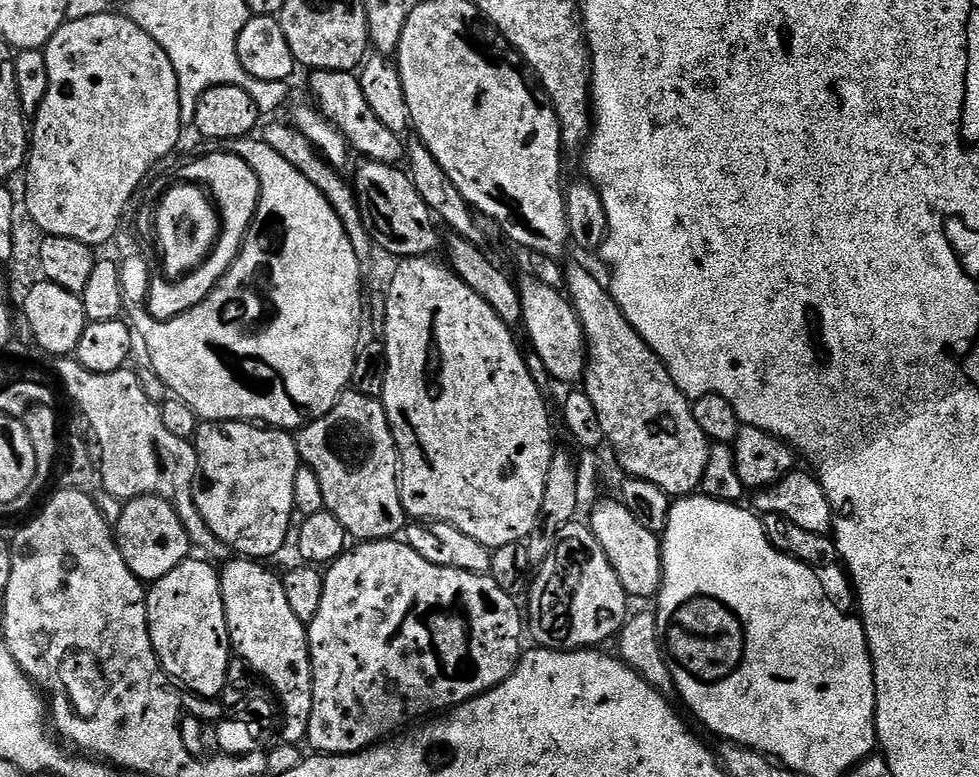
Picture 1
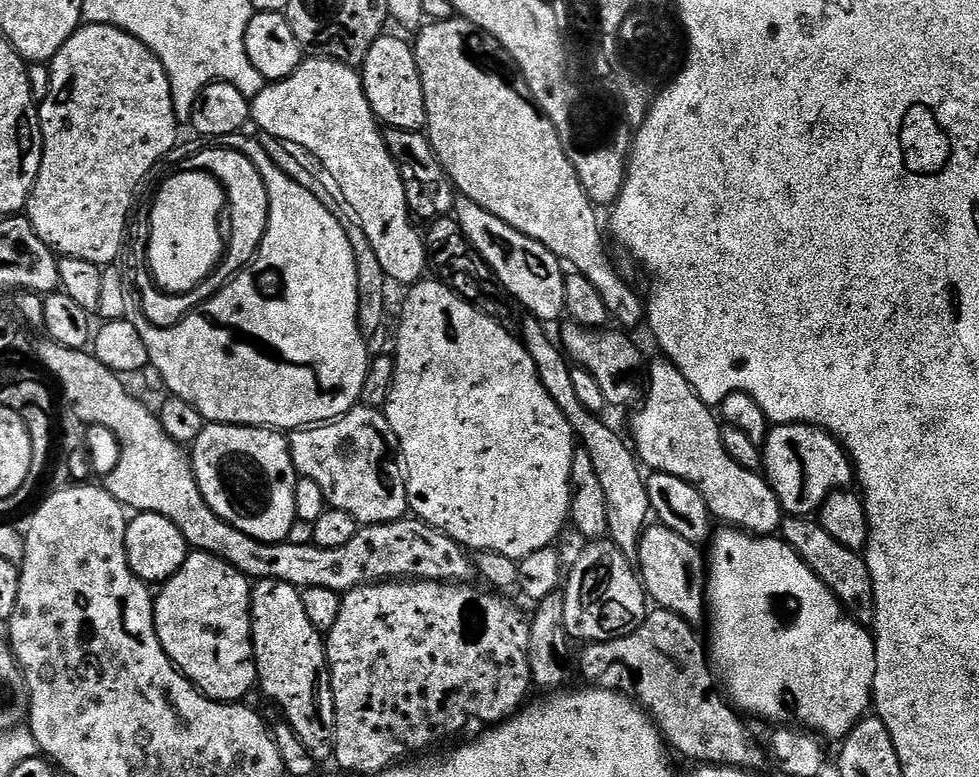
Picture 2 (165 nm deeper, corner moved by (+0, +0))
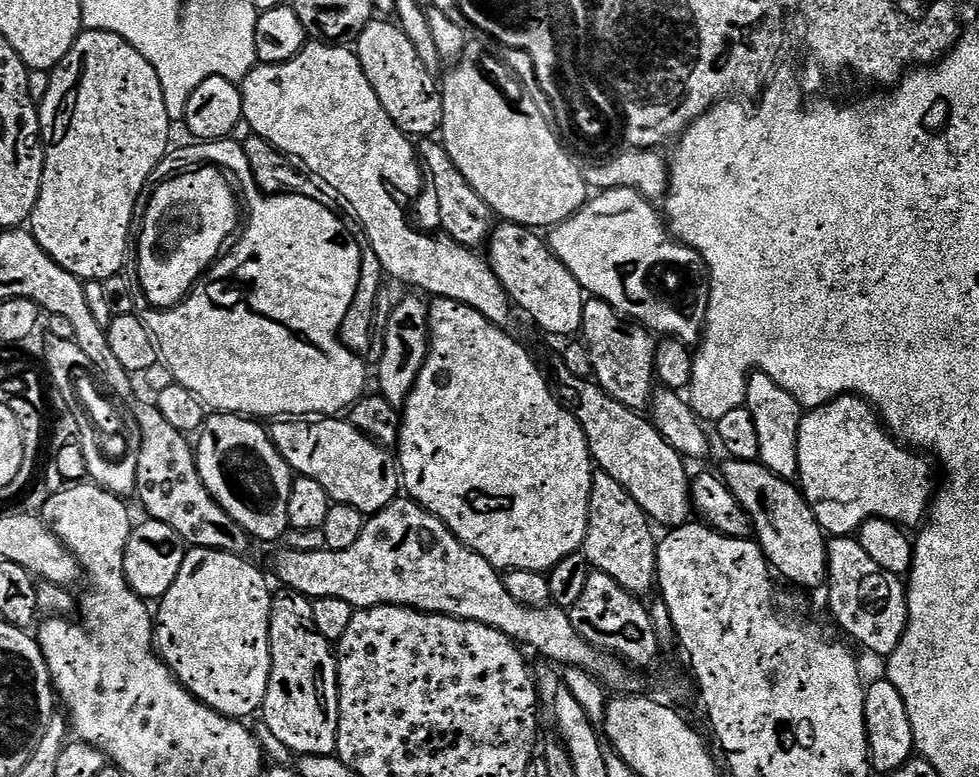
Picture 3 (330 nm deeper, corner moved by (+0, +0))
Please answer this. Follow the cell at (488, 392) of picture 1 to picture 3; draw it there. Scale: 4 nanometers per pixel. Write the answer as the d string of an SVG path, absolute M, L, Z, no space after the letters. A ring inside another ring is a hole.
M433 299L428 309L428 334L428 357L414 382L412 393L408 395L408 401L402 406L398 467L407 499L415 500L427 512L437 516L467 548L473 548L478 554L482 554L482 558L486 558L486 562L490 562L498 570L517 568L545 574L551 572L554 566L558 566L558 562L562 562L562 558L581 551L587 534L594 463L582 426L560 403L557 393L551 387L548 389L548 384L544 381L539 366L532 361L531 354L514 337L507 336L509 333L505 329L478 314L478 310L462 302Z

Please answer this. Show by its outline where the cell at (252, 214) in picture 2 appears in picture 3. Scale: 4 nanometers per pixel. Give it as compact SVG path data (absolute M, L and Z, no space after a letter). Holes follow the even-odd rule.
M196 166L191 170L181 171L171 180L155 185L154 191L156 193L153 194L152 201L148 204L148 213L144 216L144 229L140 232L138 284L142 289L143 299L145 296L148 299L145 301L151 307L172 308L188 297L197 280L220 259L241 223L242 208L238 203L237 189L230 183L229 177L216 166Z

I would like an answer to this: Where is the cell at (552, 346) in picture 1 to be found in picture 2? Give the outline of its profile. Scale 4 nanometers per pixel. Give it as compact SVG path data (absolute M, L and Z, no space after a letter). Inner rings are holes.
M568 322L560 332L559 343L573 365L585 368L590 374L594 374L594 380L598 382L598 386L602 386L602 394L606 394L608 403L613 409L616 407L632 410L642 400L642 384L641 381L640 384L636 381L636 371L640 367L641 369L645 367L644 360L640 357L639 346L628 337L631 335L627 331L608 331Z

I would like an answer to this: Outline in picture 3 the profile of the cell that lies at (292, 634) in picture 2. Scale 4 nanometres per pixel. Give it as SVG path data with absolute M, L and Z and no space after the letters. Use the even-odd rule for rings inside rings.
M281 587L272 597L270 610L270 654L272 669L266 690L262 717L268 732L284 748L300 756L331 756L336 750L338 718L340 717L340 673L338 656L333 645L314 626L312 600L295 592L292 588Z

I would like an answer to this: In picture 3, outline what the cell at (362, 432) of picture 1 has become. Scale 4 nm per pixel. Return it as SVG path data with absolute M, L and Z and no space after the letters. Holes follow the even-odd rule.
M276 418L267 425L268 436L274 446L282 454L293 473L314 478L319 482L333 504L354 506L354 510L371 514L381 512L385 506L397 499L402 492L400 469L395 455L392 456L387 447L381 446L375 440L358 431L354 425L344 418Z

